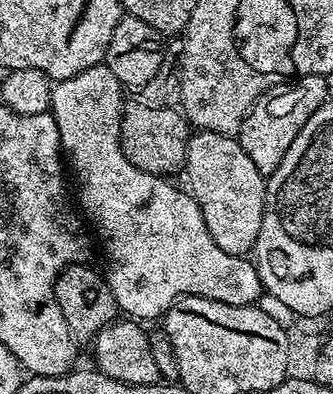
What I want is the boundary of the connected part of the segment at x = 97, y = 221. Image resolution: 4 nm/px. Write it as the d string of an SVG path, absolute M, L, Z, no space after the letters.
M105 64L90 67L85 71L81 71L79 75L73 76L71 79L56 81L51 92L51 108L50 113L55 118L57 124L57 132L59 133L59 144L62 153L69 159L69 166L76 170L75 182L79 185L79 202L83 205L82 213L91 217L93 225L99 229L99 234L103 237L103 250L107 253L107 270L105 269L105 277L107 286L113 292L115 297L115 305L120 311L123 310L128 319L144 320L143 318L162 319L170 306L184 294L192 294L193 296L201 296L209 300L217 300L221 304L233 304L234 306L253 306L258 303L259 299L265 293L263 281L259 278L259 273L255 267L254 261L250 257L240 256L238 254L230 254L225 252L225 248L217 248L217 240L213 240L213 236L209 236L209 228L205 228L205 220L201 216L201 208L191 197L186 189L178 190L174 186L174 181L168 180L166 177L150 174L149 172L141 172L133 164L129 164L129 160L125 160L125 152L121 152L121 140L119 139L119 125L123 119L123 107L125 105L124 91L119 85L117 76L113 76L113 72L109 72L109 68Z

